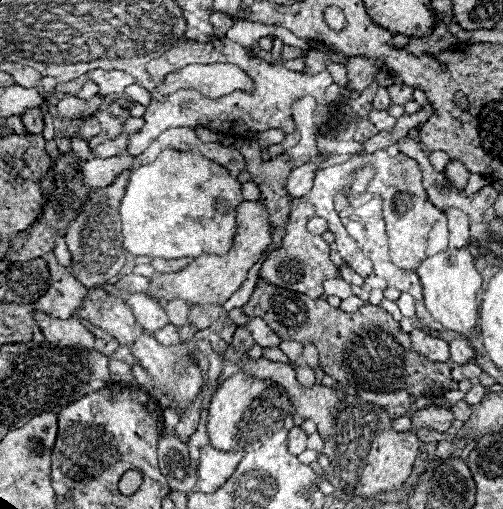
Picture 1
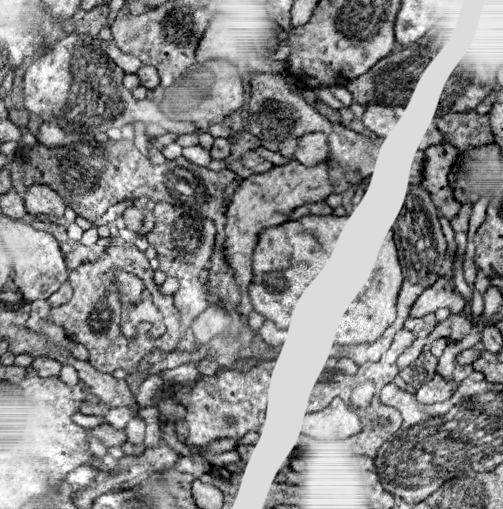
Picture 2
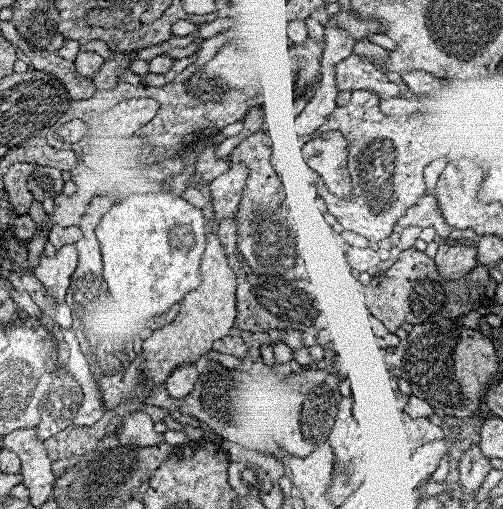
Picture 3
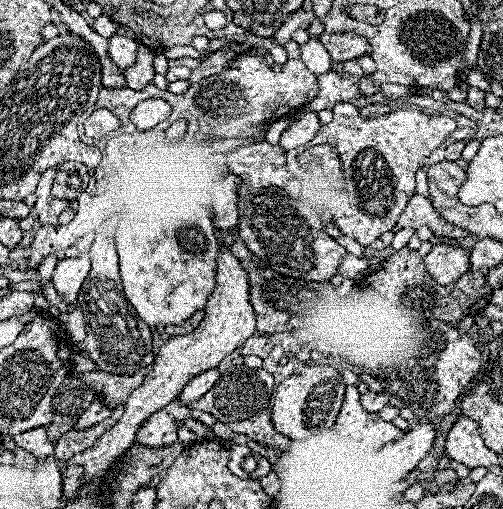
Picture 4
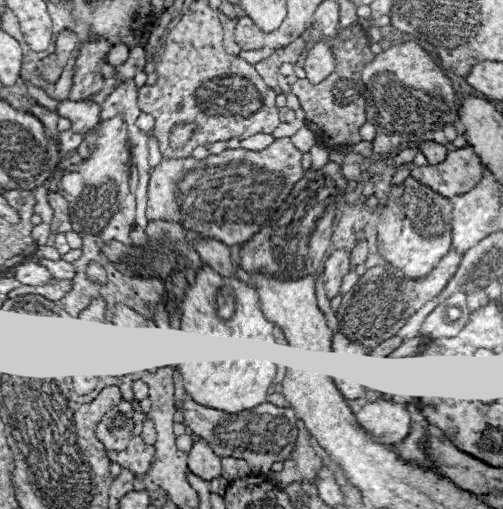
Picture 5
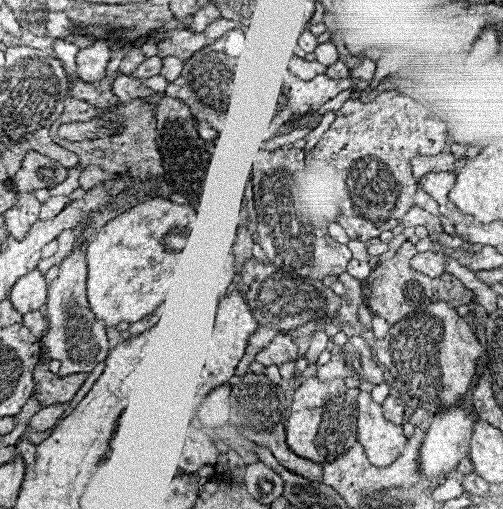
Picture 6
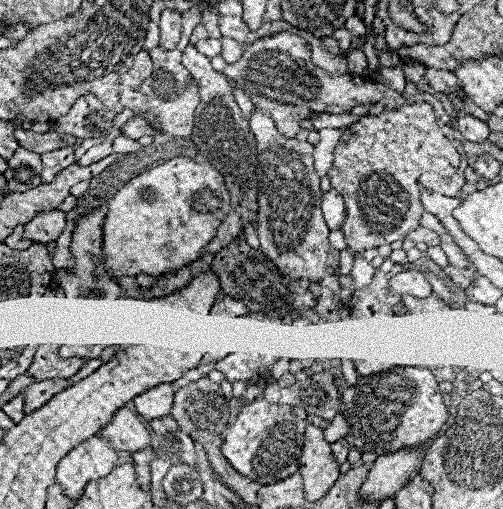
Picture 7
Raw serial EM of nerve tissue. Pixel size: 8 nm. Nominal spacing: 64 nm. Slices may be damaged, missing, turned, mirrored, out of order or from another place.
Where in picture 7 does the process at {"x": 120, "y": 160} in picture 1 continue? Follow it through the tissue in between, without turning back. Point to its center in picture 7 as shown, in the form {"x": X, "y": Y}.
{"x": 46, "y": 228}

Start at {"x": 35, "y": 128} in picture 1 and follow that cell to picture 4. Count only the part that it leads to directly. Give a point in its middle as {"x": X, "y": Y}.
{"x": 7, "y": 232}

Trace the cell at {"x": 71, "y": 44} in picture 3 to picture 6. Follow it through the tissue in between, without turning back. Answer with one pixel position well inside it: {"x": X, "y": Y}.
{"x": 66, "y": 51}

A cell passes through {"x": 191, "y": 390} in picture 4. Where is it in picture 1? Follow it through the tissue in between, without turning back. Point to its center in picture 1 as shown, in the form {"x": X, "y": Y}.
{"x": 149, "y": 314}

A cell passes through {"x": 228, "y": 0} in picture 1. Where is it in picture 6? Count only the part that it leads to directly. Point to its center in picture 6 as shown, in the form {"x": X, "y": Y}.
{"x": 93, "y": 60}

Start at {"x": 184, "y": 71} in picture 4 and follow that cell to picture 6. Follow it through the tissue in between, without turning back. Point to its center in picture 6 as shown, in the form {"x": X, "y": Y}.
{"x": 152, "y": 65}

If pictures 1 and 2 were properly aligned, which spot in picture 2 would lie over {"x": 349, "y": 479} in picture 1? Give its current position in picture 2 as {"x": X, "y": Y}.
{"x": 82, "y": 49}

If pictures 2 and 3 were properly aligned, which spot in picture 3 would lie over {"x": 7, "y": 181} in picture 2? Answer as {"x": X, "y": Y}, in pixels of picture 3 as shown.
{"x": 495, "y": 267}

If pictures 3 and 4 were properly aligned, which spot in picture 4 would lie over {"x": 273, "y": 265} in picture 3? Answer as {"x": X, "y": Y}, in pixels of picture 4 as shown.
{"x": 291, "y": 266}

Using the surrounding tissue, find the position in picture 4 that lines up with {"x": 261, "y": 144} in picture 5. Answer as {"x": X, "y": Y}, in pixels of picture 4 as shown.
{"x": 334, "y": 236}

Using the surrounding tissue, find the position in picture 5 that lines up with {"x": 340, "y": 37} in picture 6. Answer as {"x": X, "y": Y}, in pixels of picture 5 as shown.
{"x": 76, "y": 99}

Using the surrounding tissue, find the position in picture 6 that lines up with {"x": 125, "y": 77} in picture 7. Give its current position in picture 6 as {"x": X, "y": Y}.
{"x": 61, "y": 125}

